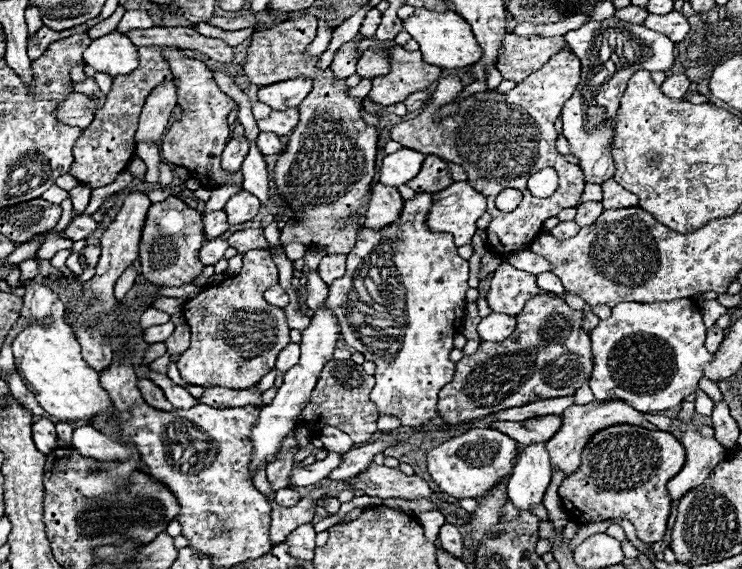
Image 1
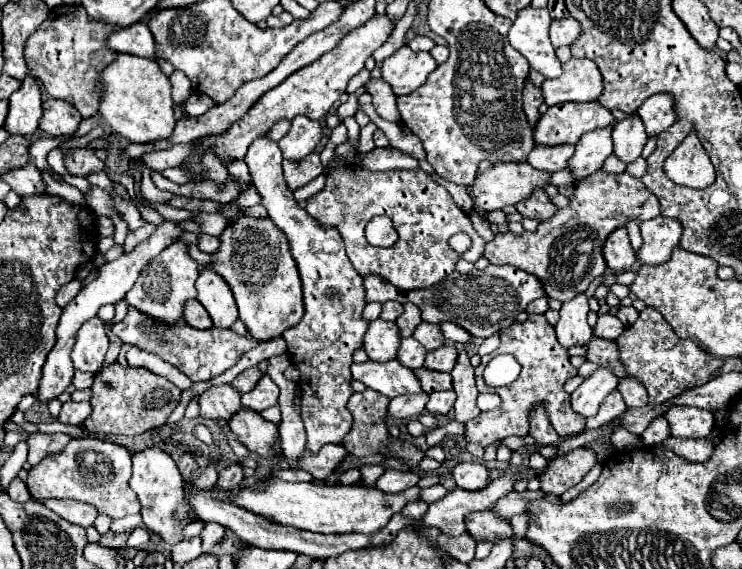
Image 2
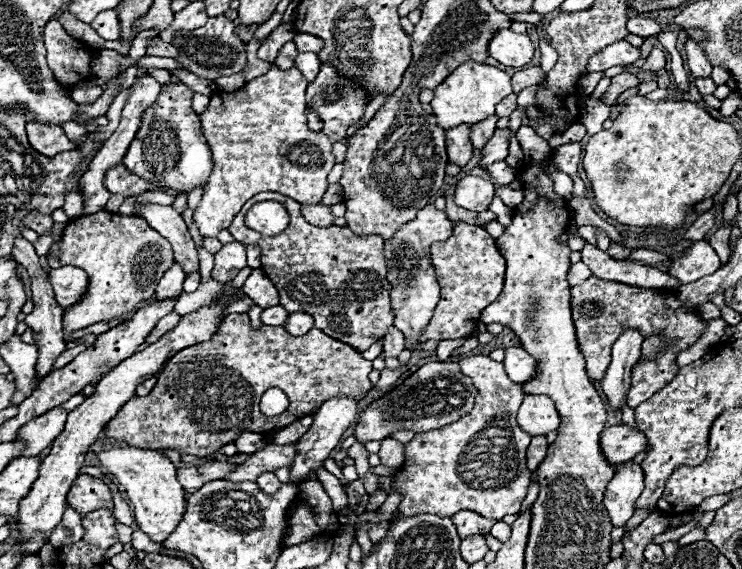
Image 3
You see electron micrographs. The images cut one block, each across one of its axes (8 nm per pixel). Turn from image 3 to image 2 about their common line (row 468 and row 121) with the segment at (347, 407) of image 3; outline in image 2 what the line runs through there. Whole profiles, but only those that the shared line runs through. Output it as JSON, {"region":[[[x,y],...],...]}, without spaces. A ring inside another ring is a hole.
{"region":[[[296,116],[290,124],[288,134],[278,142],[284,160],[300,162],[304,156],[312,154],[322,138],[322,126],[316,120]]]}

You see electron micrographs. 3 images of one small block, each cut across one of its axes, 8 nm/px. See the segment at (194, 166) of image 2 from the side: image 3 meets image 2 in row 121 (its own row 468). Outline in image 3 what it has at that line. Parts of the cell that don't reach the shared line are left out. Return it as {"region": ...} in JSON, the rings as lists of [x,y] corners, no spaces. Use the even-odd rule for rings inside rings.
{"region":[[[266,444],[250,460],[240,464],[238,470],[228,474],[228,480],[230,482],[246,482],[246,480],[256,482],[256,478],[264,472],[274,472],[274,470],[284,468],[284,466],[290,468],[294,464],[294,456],[296,456],[294,444],[286,444],[286,446]]]}

